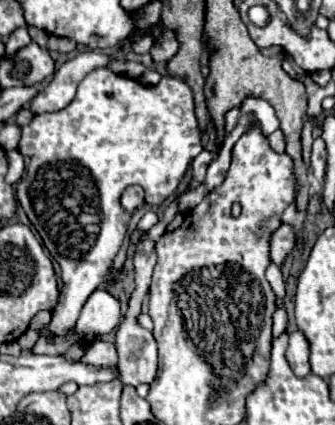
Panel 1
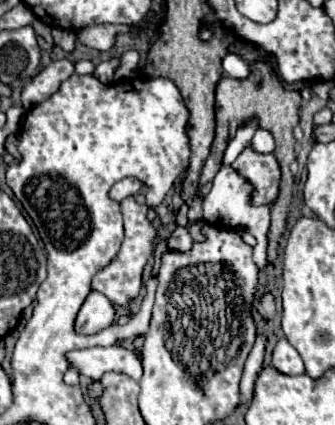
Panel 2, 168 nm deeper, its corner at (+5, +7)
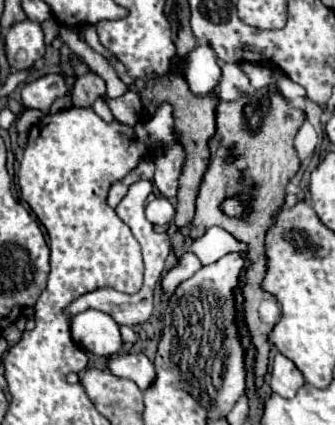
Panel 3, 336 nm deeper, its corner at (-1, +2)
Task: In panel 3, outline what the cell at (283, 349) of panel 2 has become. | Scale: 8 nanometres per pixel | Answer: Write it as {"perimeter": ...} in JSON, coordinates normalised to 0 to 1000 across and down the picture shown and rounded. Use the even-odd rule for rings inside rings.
{"perimeter":[[[827,833],[815,847],[815,875],[809,875],[809,913],[815,922],[839,927],[845,936],[875,936],[887,913],[910,904],[904,880],[893,880],[893,866],[863,842],[845,842],[845,833]]]}

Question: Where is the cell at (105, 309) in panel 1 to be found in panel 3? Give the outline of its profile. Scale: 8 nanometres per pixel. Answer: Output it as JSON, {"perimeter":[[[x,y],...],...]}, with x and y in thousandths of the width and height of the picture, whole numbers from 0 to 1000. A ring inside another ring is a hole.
{"perimeter":[[[254,729],[212,753],[212,786],[230,814],[290,838],[337,838],[361,824],[349,758],[301,729]]]}

